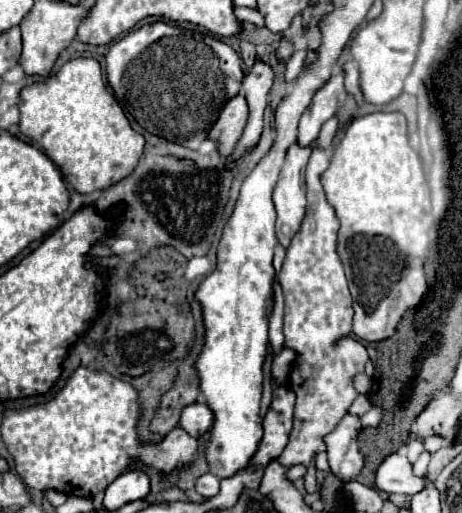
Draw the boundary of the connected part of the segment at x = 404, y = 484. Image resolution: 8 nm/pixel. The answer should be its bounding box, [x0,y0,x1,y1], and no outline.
[376,449,426,495]

